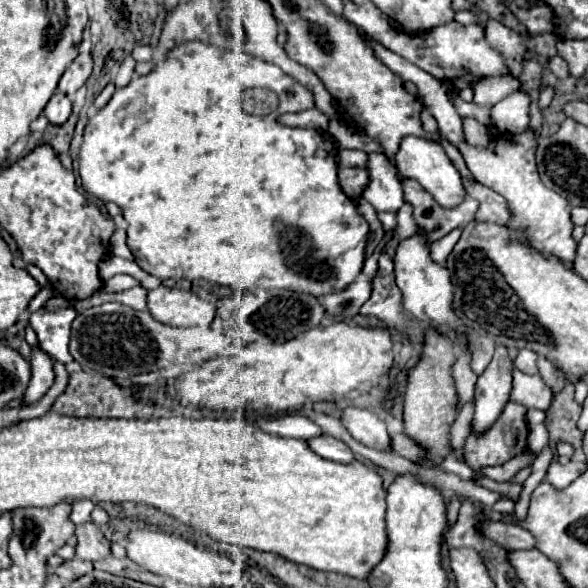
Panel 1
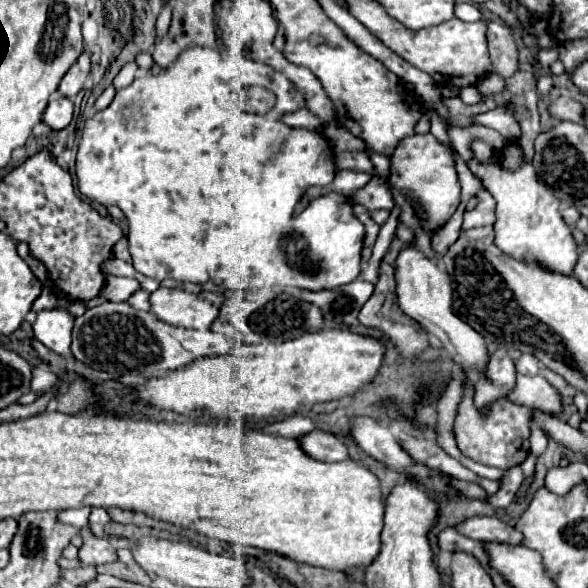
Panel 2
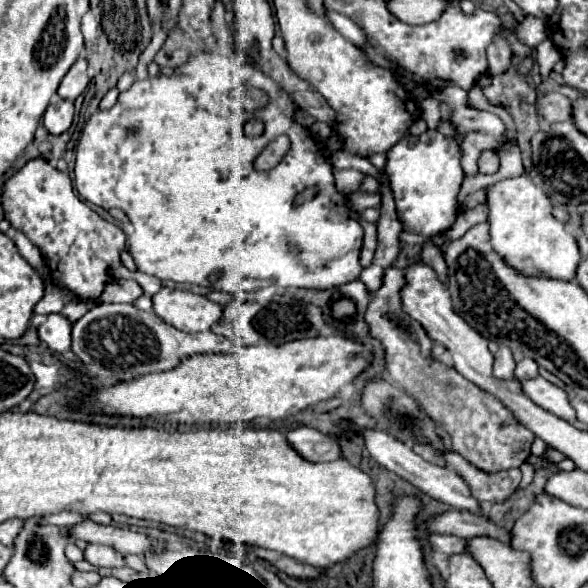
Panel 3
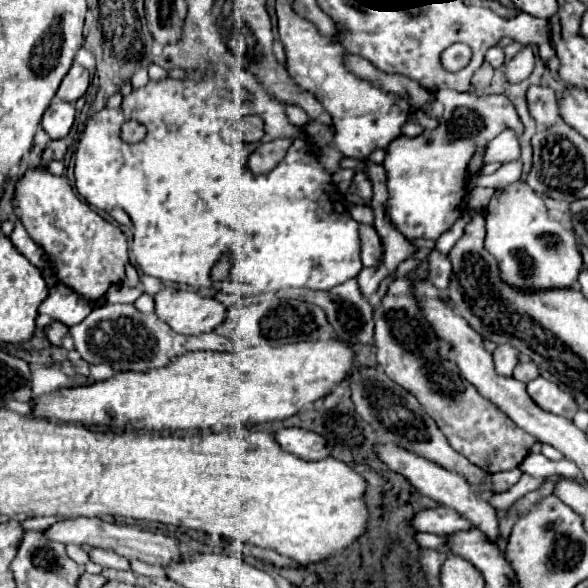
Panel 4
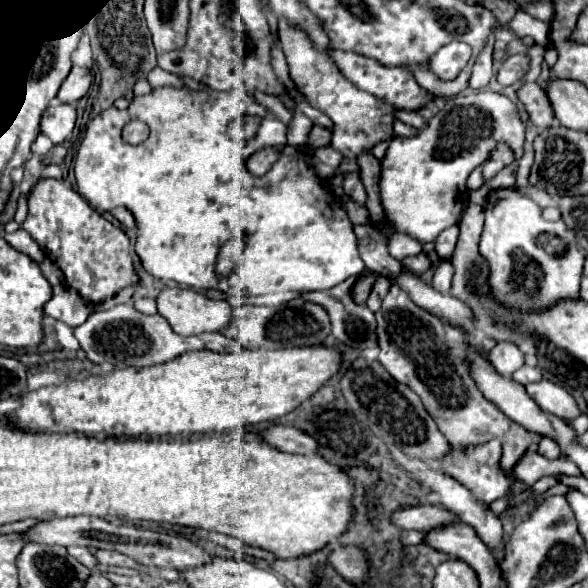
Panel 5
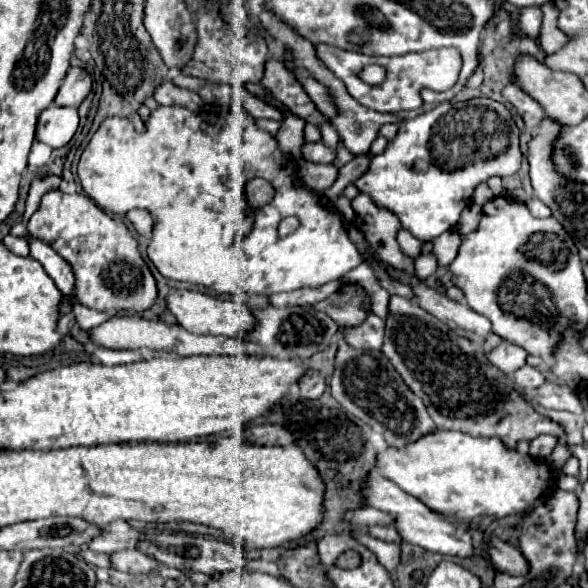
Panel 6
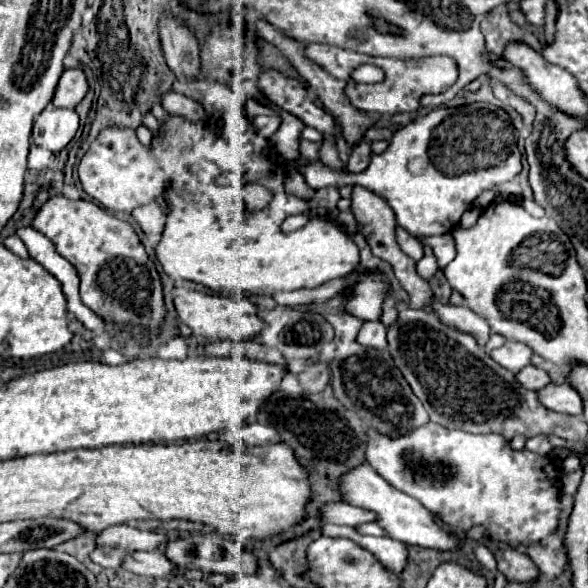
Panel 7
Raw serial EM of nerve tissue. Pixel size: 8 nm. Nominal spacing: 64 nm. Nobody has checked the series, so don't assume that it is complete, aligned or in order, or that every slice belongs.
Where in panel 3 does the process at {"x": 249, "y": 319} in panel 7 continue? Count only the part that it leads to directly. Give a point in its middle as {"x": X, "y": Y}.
{"x": 188, "y": 312}

